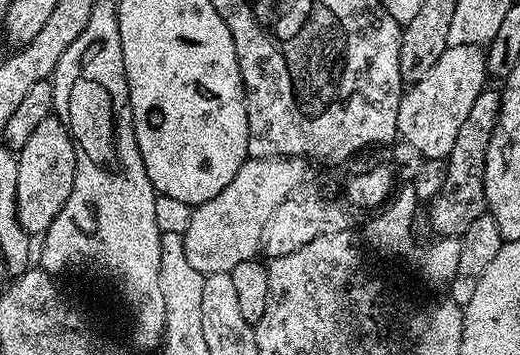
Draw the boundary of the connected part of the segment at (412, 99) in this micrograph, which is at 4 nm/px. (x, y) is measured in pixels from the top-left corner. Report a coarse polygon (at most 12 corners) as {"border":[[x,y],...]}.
{"border":[[448,46],[406,87],[398,137],[446,159],[488,85],[477,46]]}

